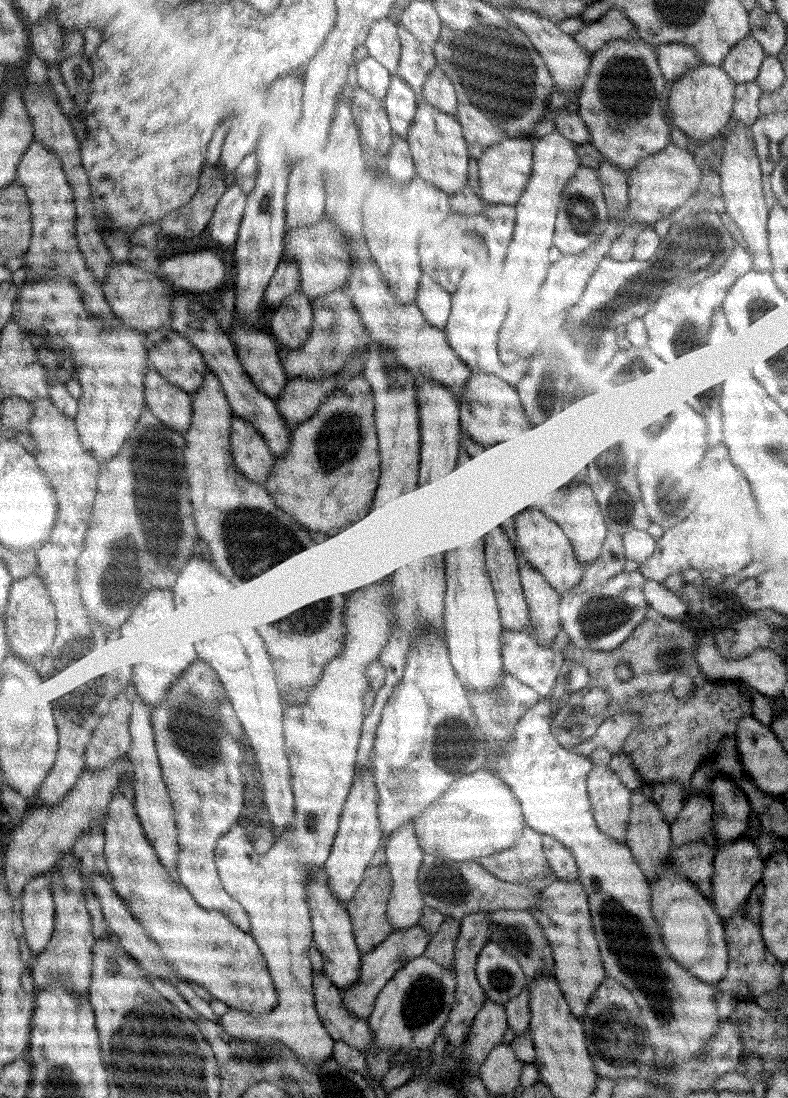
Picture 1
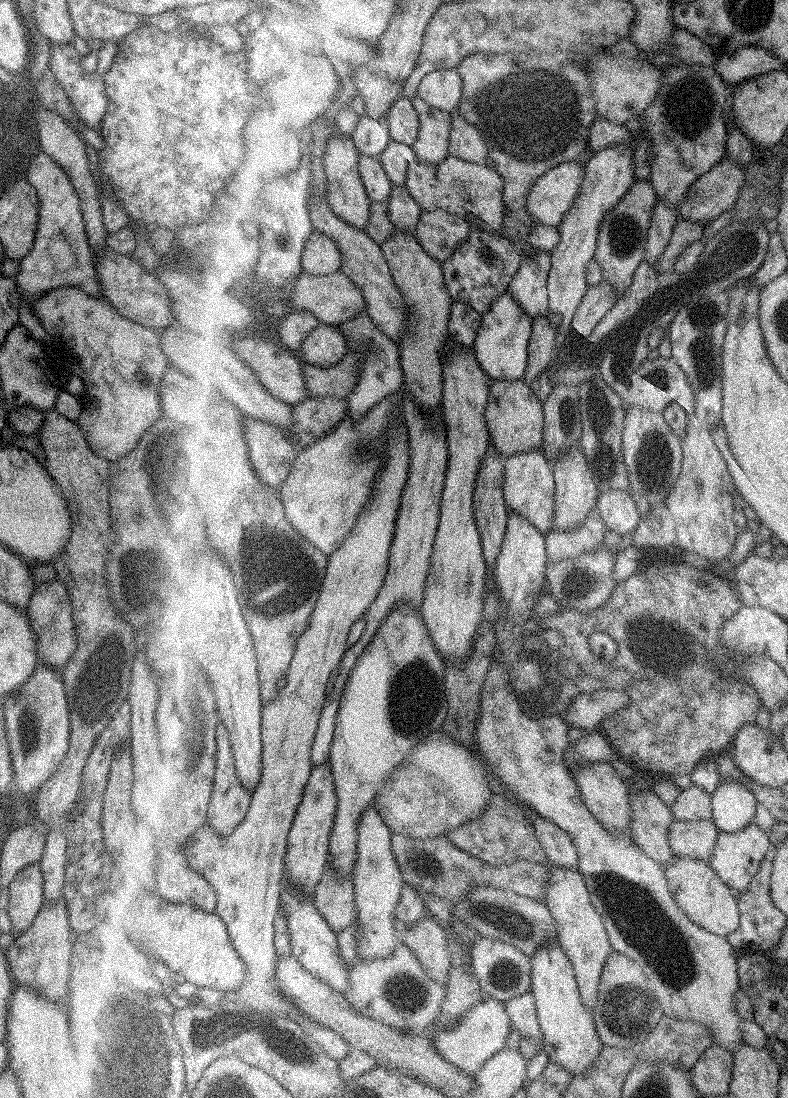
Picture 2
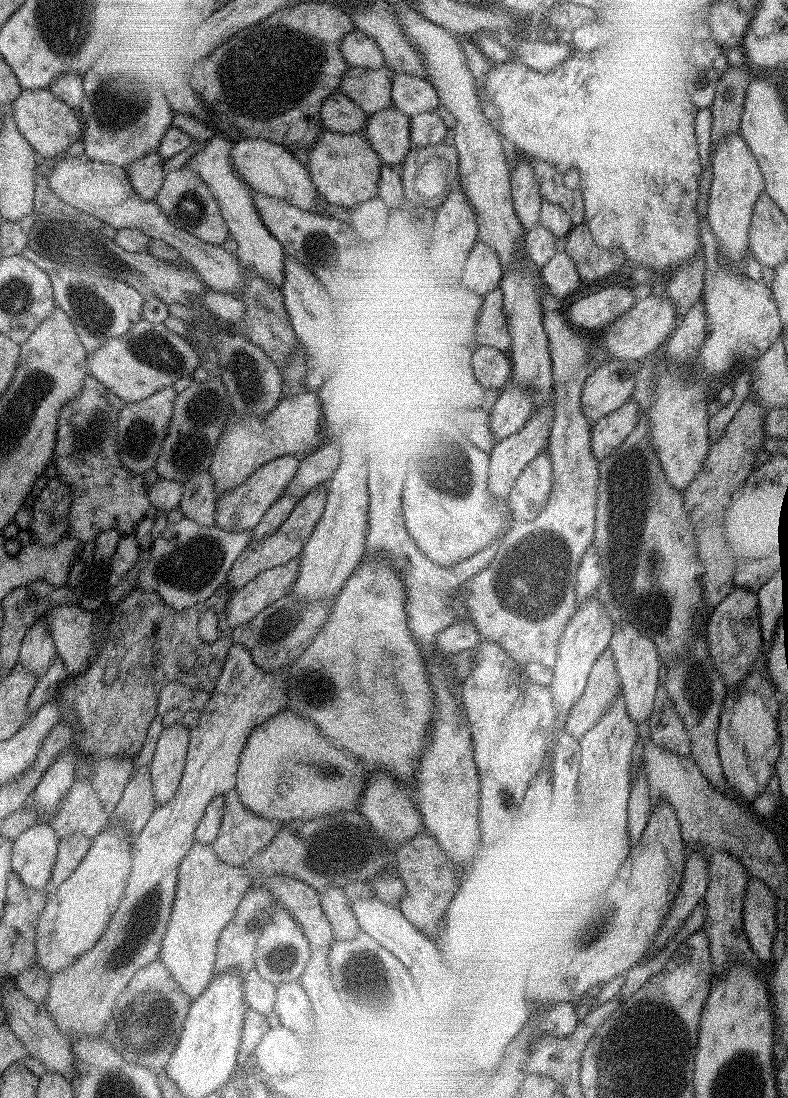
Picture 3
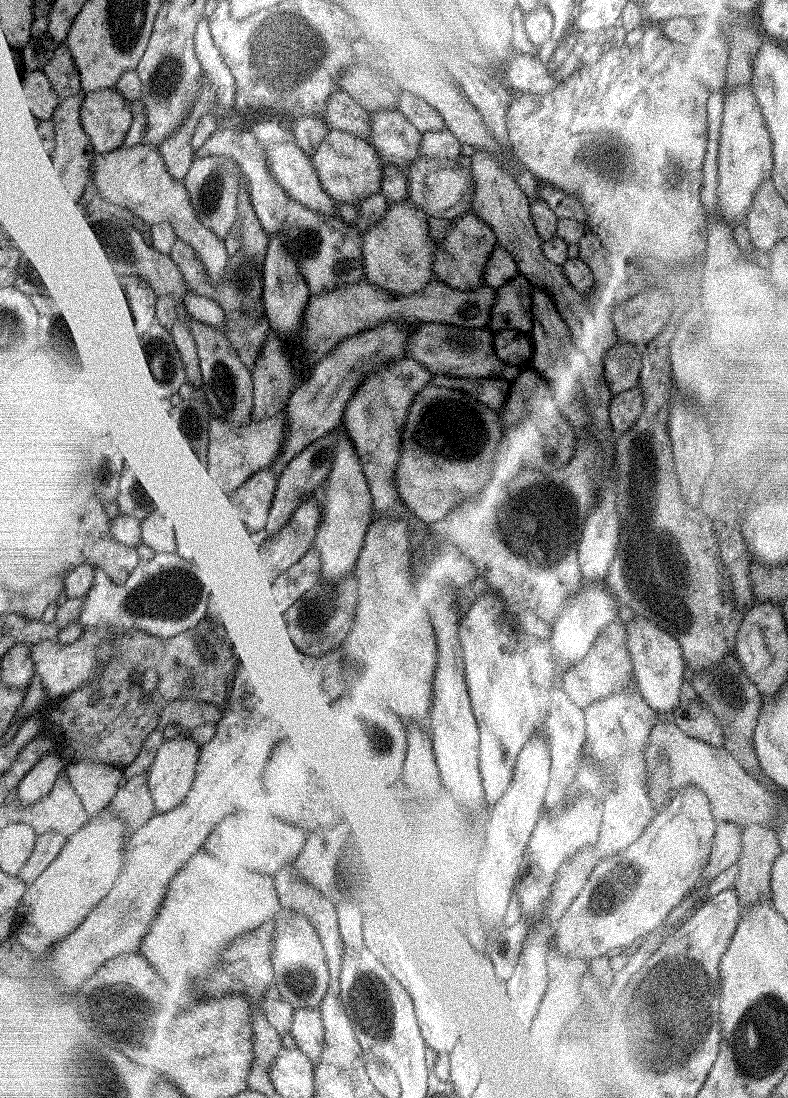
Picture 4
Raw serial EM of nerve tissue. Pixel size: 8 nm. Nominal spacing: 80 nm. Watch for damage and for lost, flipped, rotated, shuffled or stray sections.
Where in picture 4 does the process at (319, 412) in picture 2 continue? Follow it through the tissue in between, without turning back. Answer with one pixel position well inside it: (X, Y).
(492, 392)

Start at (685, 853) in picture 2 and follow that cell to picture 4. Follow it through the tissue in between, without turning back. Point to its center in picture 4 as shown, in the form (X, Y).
(48, 849)

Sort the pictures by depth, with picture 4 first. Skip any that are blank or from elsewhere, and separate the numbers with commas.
4, 3, 1, 2

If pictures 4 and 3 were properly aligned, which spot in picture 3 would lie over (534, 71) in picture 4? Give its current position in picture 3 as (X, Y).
(527, 38)

